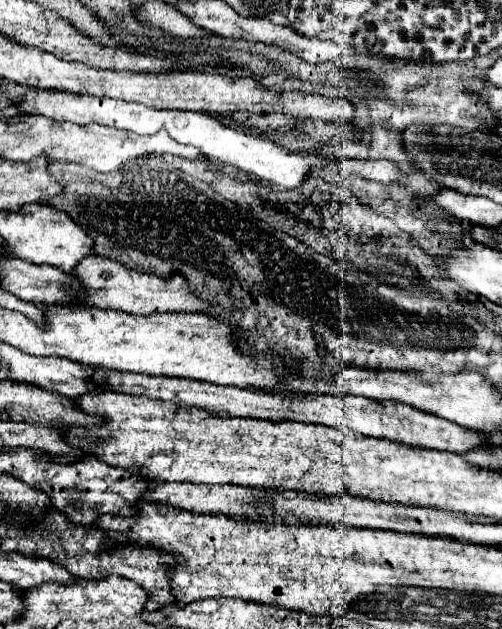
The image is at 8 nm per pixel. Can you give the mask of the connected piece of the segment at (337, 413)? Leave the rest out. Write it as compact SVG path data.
M103 371L111 391L125 393L125 395L145 395L149 399L159 401L173 401L179 407L197 407L205 409L211 415L239 415L239 417L253 417L253 419L291 419L301 423L323 423L331 427L349 427L361 435L369 437L383 437L393 439L399 443L407 443L413 447L427 447L451 453L463 453L483 443L483 437L471 429L459 427L447 419L437 415L423 413L415 407L393 403L393 401L375 401L367 397L355 395L311 395L301 399L295 397L281 397L281 395L267 395L263 391L251 391L231 385L217 385L205 383L195 379L175 379L175 377L151 377L151 375L137 375L137 373L123 373L123 371Z

